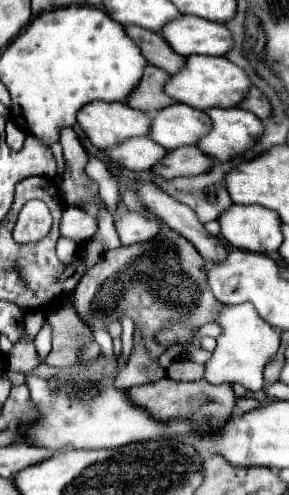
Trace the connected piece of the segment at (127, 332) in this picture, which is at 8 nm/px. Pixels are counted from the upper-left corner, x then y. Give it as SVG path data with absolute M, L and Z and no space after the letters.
M127 316L120 320L122 326L122 354L125 361L128 362L133 347L134 322Z

